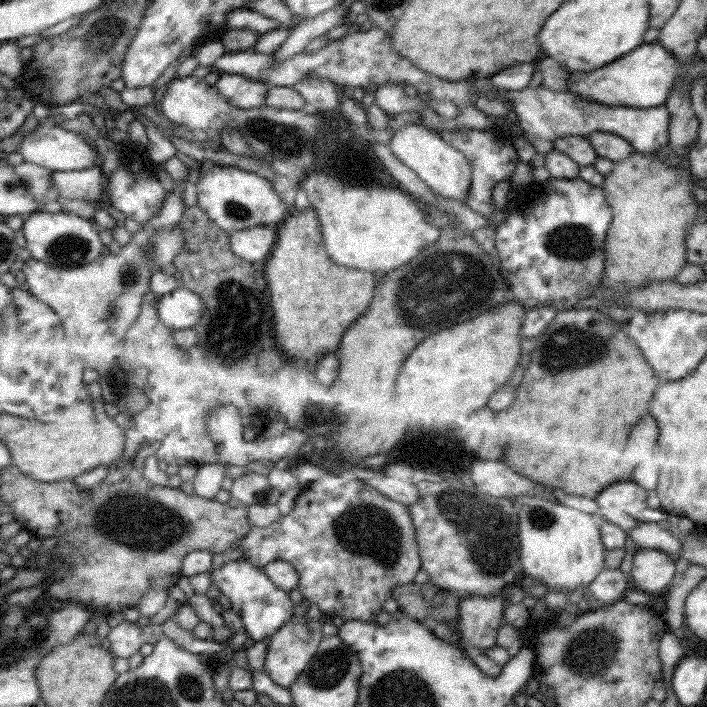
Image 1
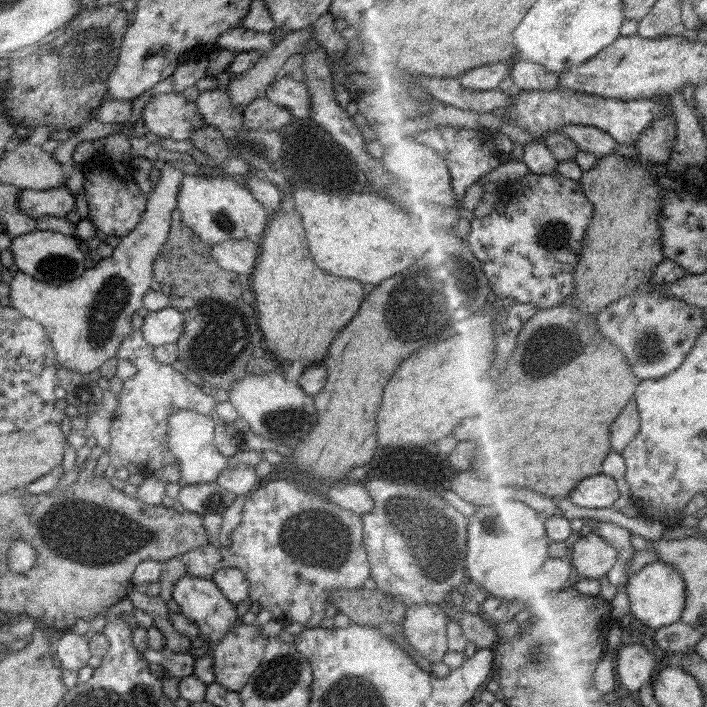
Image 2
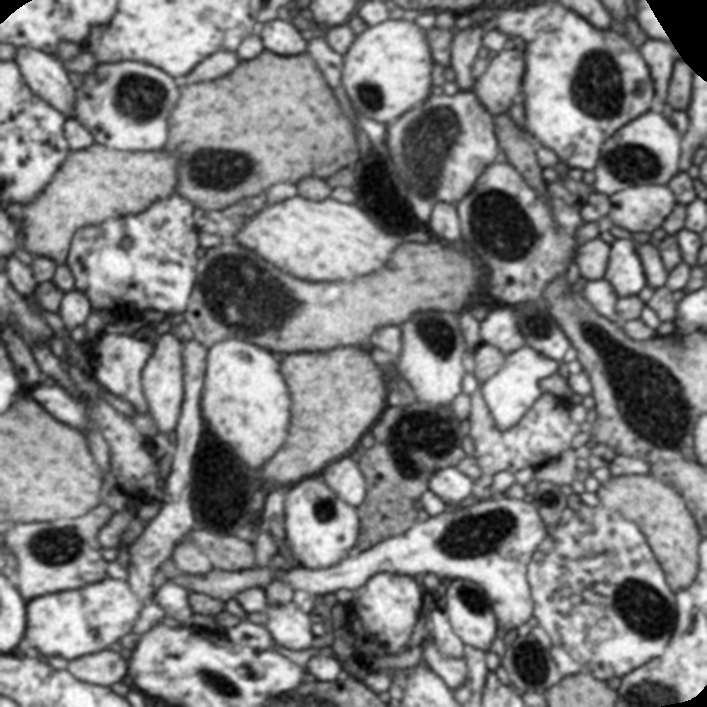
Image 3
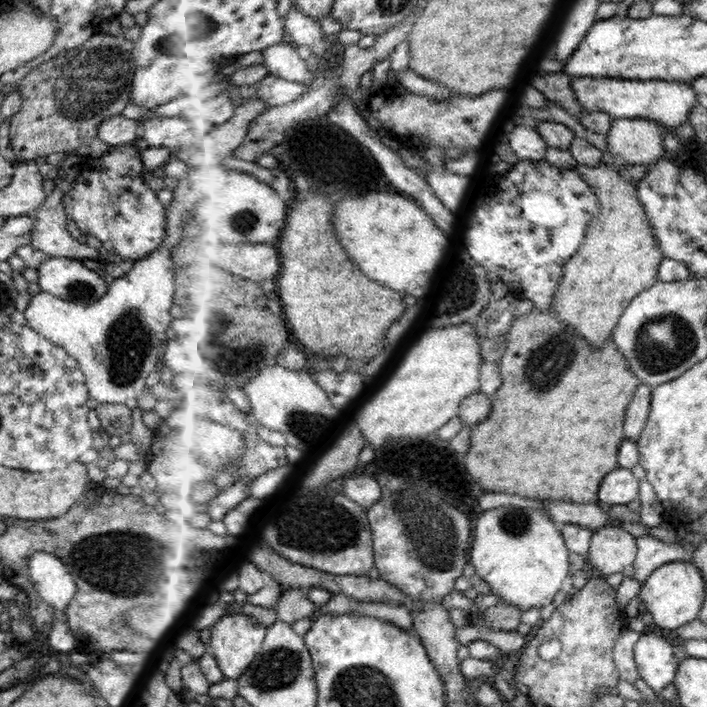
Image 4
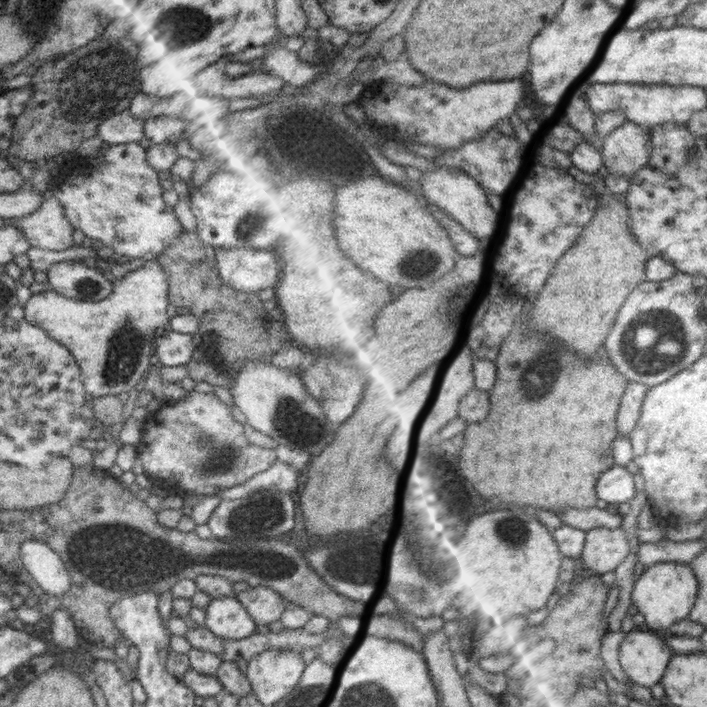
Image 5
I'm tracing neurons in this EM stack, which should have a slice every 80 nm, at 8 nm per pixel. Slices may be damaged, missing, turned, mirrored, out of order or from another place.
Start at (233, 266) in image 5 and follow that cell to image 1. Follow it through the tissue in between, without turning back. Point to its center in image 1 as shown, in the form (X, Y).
(256, 244)

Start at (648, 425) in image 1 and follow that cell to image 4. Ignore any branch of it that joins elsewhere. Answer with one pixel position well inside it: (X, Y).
(638, 412)

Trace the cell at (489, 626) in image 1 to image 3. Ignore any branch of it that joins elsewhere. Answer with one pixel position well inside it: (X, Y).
(498, 87)

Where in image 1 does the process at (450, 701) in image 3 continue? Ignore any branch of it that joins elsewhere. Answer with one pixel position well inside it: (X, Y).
(51, 147)

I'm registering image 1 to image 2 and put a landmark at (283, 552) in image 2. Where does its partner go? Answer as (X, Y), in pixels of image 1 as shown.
(334, 546)

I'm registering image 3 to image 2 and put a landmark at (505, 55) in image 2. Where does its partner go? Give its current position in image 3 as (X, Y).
(22, 401)

